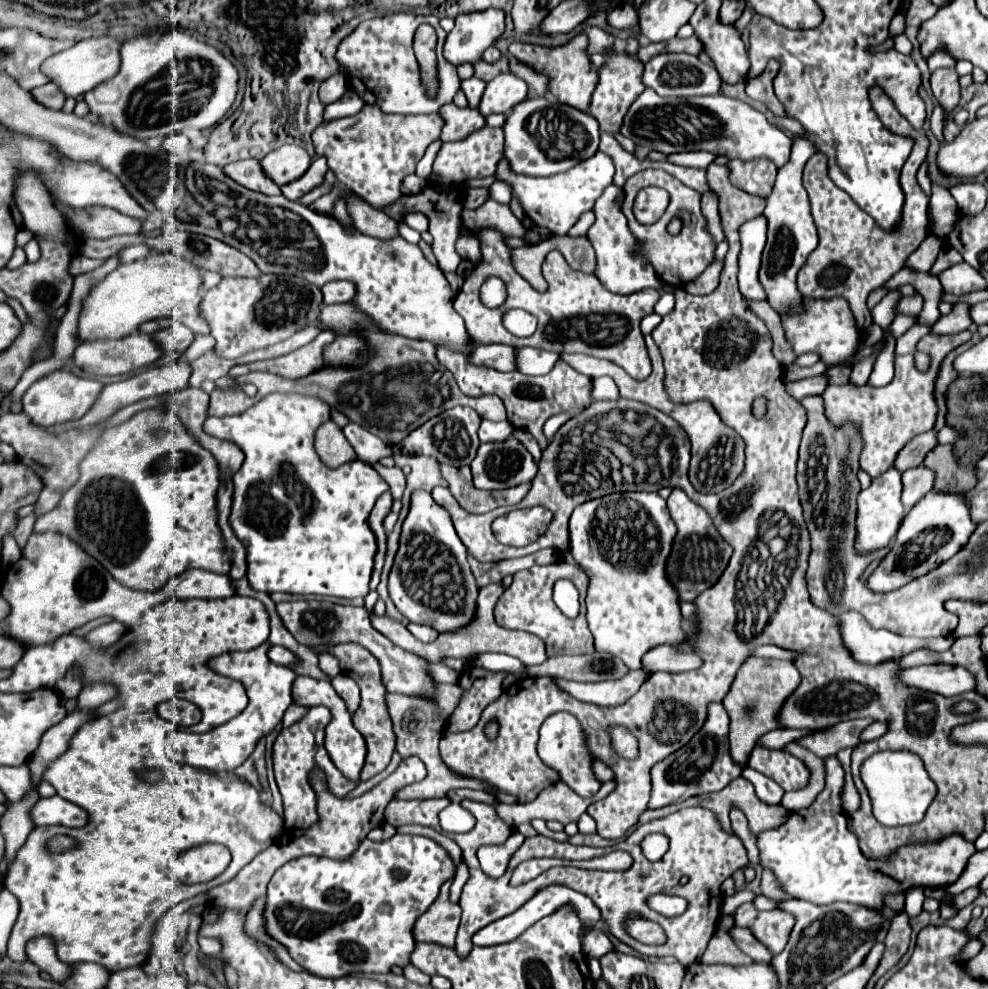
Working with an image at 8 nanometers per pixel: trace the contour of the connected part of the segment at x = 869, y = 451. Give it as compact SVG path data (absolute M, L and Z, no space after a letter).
M969 330L953 334L953 336L927 334L917 344L917 350L925 352L931 358L927 372L917 370L913 354L907 354L907 356L895 358L895 378L887 386L881 386L881 388L859 386L859 388L855 388L851 384L845 384L845 386L829 386L823 392L827 420L835 428L843 428L845 424L857 426L861 442L863 442L859 464L870 477L877 477L889 470L899 448L903 448L903 444L907 444L907 440L933 428L935 414L937 414L937 406L933 400L933 380L937 376L939 364L947 352L951 352L959 344L967 342L969 338L971 338Z

